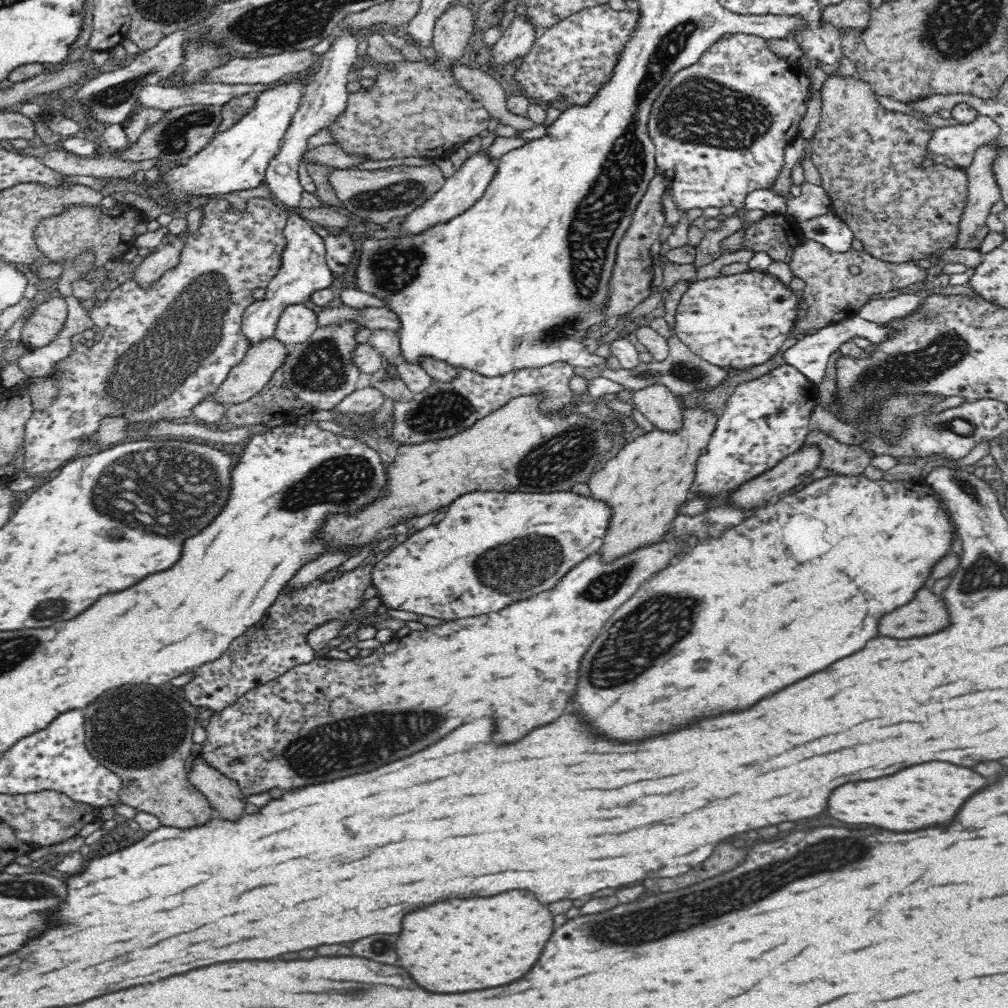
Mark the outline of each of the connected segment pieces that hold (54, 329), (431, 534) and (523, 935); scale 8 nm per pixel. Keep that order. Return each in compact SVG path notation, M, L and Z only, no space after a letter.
M46 297L21 328L21 343L26 348L38 348L52 342L62 330L68 316L63 297Z
M573 491L549 493L470 492L450 504L446 518L442 522L425 527L424 530L418 530L416 534L412 534L408 540L393 548L377 562L373 566L371 584L376 588L378 597L381 598L381 609L407 610L418 615L442 618L442 620L498 612L500 608L508 606L514 600L520 602L520 598L530 598L532 595L551 589L572 567L587 559L588 556L600 552L604 535L611 522L610 518L612 518L612 510L608 508L608 504L604 504L590 495L584 496Z
M516 890L502 892L500 896L484 896L472 900L452 898L438 902L436 908L404 918L404 930L398 934L396 940L398 950L396 964L406 968L412 974L412 978L430 992L470 992L504 986L524 976L532 968L552 930L554 920L550 910L542 906L536 900L536 896L532 896L532 892Z

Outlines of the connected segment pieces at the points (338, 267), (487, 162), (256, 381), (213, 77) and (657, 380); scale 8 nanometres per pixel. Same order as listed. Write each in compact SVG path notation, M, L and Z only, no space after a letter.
M336 232L323 238L326 254L325 260L332 273L342 274L352 264L352 258L356 258L356 246L350 237L350 233Z
M487 150L472 154L464 160L462 166L456 169L454 174L445 180L444 186L440 188L432 198L424 201L416 210L405 216L404 222L400 224L399 235L414 236L424 232L426 228L436 226L440 222L448 222L462 212L466 212L484 194L488 183L496 174L499 158L489 158Z
M275 336L253 344L244 355L244 358L235 367L231 368L226 380L218 388L218 391L210 394L207 398L214 399L214 401L228 406L237 405L254 398L256 394L269 384L269 380L276 370L285 363L287 351L288 346L278 341Z
M310 49L264 57L239 56L214 67L205 80L210 83L272 85L285 76L306 72L319 62L320 57Z
M676 335L670 336L667 339L667 343L669 353L666 360L654 360L652 363L640 362L638 366L631 369L621 367L620 369L613 370L612 368L603 367L603 370L600 371L600 376L618 382L618 384L624 385L626 389L630 389L632 392L642 390L642 388L652 386L652 384L662 384L672 391L676 397L686 396L689 392L694 391L713 390L728 378L728 372L722 367L710 364L697 354L694 354Z

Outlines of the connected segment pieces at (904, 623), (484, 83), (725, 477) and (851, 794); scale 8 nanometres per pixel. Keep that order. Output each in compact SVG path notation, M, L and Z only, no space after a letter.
M922 588L912 602L896 608L880 618L878 630L890 638L926 636L948 626L948 614L938 596Z
M452 65L450 73L456 77L456 85L468 91L491 114L492 118L499 120L502 125L513 126L518 130L536 126L527 116L516 115L508 110L504 87L481 69L466 65Z
M786 363L759 378L738 384L732 395L728 397L723 414L717 419L712 438L706 446L706 454L700 455L696 461L696 476L689 491L691 497L700 495L708 499L710 508L696 516L678 514L673 520L672 533L684 539L695 536L698 542L703 542L706 536L709 536L709 539L718 538L724 531L742 524L741 522L755 509L746 511L743 508L736 508L727 500L729 494L743 482L774 468L784 457L798 451L804 445L804 439L810 432L808 420L810 420L812 408L818 404L816 402L818 402L817 386L797 368Z
M926 762L904 768L892 776L862 780L836 788L828 800L828 814L848 824L874 824L892 832L920 830L924 826L952 822L964 800L986 784L986 778L968 768L944 762Z

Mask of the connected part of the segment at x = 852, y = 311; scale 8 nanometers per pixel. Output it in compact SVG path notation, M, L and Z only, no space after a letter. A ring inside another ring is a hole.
M806 238L795 248L789 265L792 273L806 283L800 297L808 304L807 314L797 318L791 331L792 335L798 338L811 328L818 330L857 316L859 308L870 300L872 294L911 285L916 287L925 281L927 276L927 270L916 266L914 262L888 263L868 255L864 249L855 250L853 247L850 247L848 252L839 254L815 240ZM851 266L858 267L860 272L852 274L849 270Z

